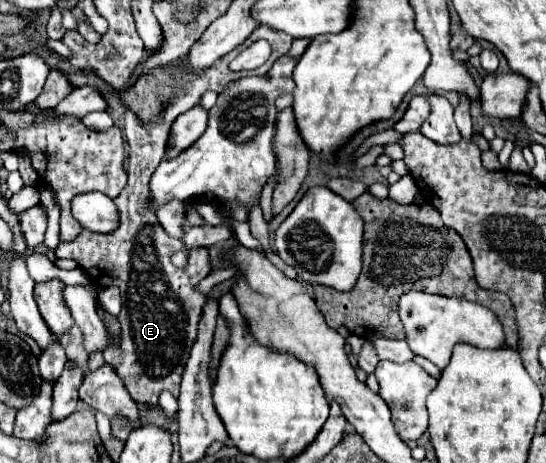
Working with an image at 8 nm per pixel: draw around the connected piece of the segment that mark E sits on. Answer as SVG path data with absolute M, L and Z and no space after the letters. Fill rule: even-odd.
M261 25L251 33L251 37L243 45L239 45L237 49L221 57L209 69L203 69L199 75L187 75L185 83L179 89L175 89L175 97L169 99L169 103L165 103L157 121L145 123L139 117L135 117L135 113L131 111L125 113L125 137L129 143L129 167L127 167L129 183L115 199L115 205L121 215L119 229L109 235L97 235L83 229L75 241L59 243L55 251L57 257L75 259L79 267L87 271L91 281L93 281L93 275L99 275L97 283L101 279L121 289L121 297L123 297L123 309L119 313L121 347L115 347L111 343L113 339L109 337L109 345L103 357L107 365L113 365L115 373L123 379L123 385L129 391L129 395L139 403L159 405L161 391L169 391L173 397L179 397L181 373L189 359L191 345L197 337L197 325L201 319L201 309L205 305L205 295L199 293L195 287L211 271L209 251L205 247L191 249L187 269L173 267L171 255L179 251L183 245L179 239L169 237L161 229L153 207L145 209L145 201L149 201L149 179L165 155L165 145L167 145L165 139L169 137L169 127L177 119L177 115L195 107L205 91L211 89L215 93L221 93L227 87L227 83L247 75L247 73L229 71L229 63L257 39L267 39L273 47L271 59L257 69L257 75L267 75L273 61L283 57L289 51L293 37L289 37L287 33L277 33L267 25Z

